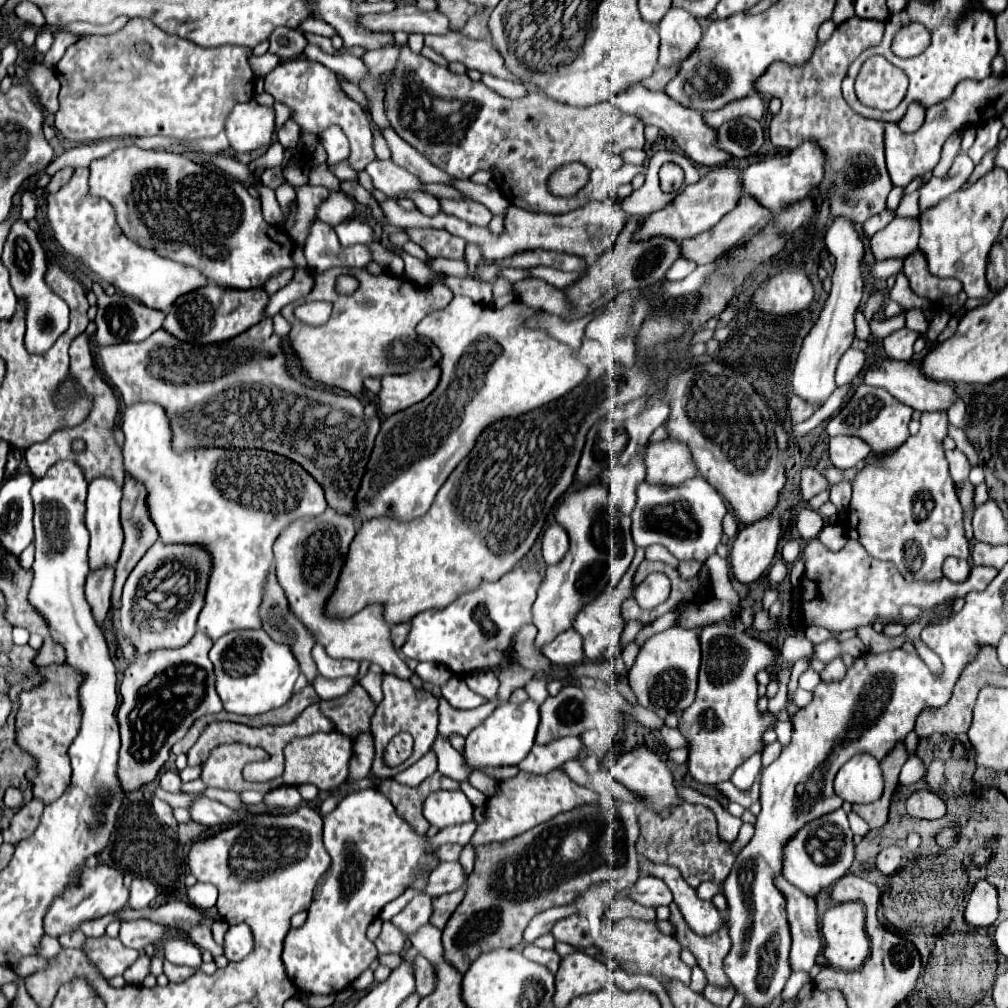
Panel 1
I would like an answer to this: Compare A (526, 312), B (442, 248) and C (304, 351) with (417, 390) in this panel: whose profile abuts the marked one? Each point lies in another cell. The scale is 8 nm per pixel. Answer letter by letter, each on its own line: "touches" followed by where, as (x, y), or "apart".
A: touches (419, 400)
B: apart
C: touches (410, 371)

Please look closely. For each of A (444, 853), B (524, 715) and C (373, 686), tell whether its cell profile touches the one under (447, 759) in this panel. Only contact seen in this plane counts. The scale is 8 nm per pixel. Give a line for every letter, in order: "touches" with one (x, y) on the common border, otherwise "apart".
A: apart
B: touches (466, 761)
C: apart

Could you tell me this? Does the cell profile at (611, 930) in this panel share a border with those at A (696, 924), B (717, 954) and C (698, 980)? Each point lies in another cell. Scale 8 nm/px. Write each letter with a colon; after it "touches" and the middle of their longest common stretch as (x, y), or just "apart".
A: apart
B: touches (677, 941)
C: touches (690, 975)

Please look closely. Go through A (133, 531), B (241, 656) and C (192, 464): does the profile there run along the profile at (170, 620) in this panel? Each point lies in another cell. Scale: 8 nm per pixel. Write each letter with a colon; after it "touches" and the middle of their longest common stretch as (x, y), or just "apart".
A: touches (130, 573)
B: apart
C: touches (210, 571)

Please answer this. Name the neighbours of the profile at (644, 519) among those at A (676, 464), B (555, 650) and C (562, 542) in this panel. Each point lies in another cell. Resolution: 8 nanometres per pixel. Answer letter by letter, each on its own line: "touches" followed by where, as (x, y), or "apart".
A: touches (672, 485)
B: apart
C: apart

